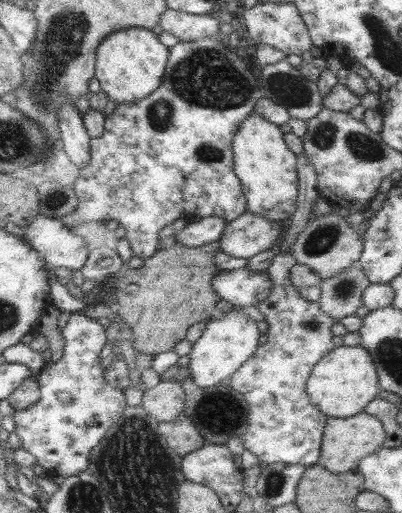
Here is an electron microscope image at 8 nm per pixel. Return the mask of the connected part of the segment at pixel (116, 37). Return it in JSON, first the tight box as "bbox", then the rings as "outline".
{"bbox":[95,27,170,105],"outline":[[[130,27],[106,37],[98,48],[97,58],[98,74],[95,77],[100,82],[100,88],[120,105],[143,100],[162,85],[170,59],[170,48],[150,28]]]}

